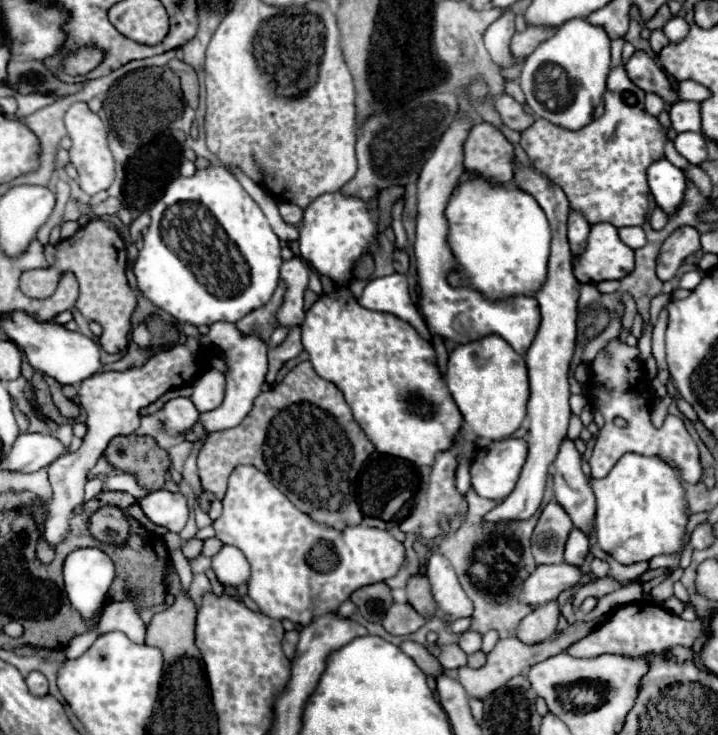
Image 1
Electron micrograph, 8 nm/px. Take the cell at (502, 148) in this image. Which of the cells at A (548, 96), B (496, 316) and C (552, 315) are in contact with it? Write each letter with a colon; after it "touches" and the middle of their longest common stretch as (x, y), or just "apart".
A: apart
B: touches (463, 148)
C: touches (514, 173)

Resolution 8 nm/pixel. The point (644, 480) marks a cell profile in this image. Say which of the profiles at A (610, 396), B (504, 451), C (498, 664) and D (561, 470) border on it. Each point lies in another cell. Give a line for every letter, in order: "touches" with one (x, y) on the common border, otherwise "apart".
A: touches (642, 455)
B: apart
C: apart
D: touches (595, 504)

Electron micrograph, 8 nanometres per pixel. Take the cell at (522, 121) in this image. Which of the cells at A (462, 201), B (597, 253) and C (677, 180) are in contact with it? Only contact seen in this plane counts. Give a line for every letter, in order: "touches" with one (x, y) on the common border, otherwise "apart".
A: apart
B: apart
C: apart

